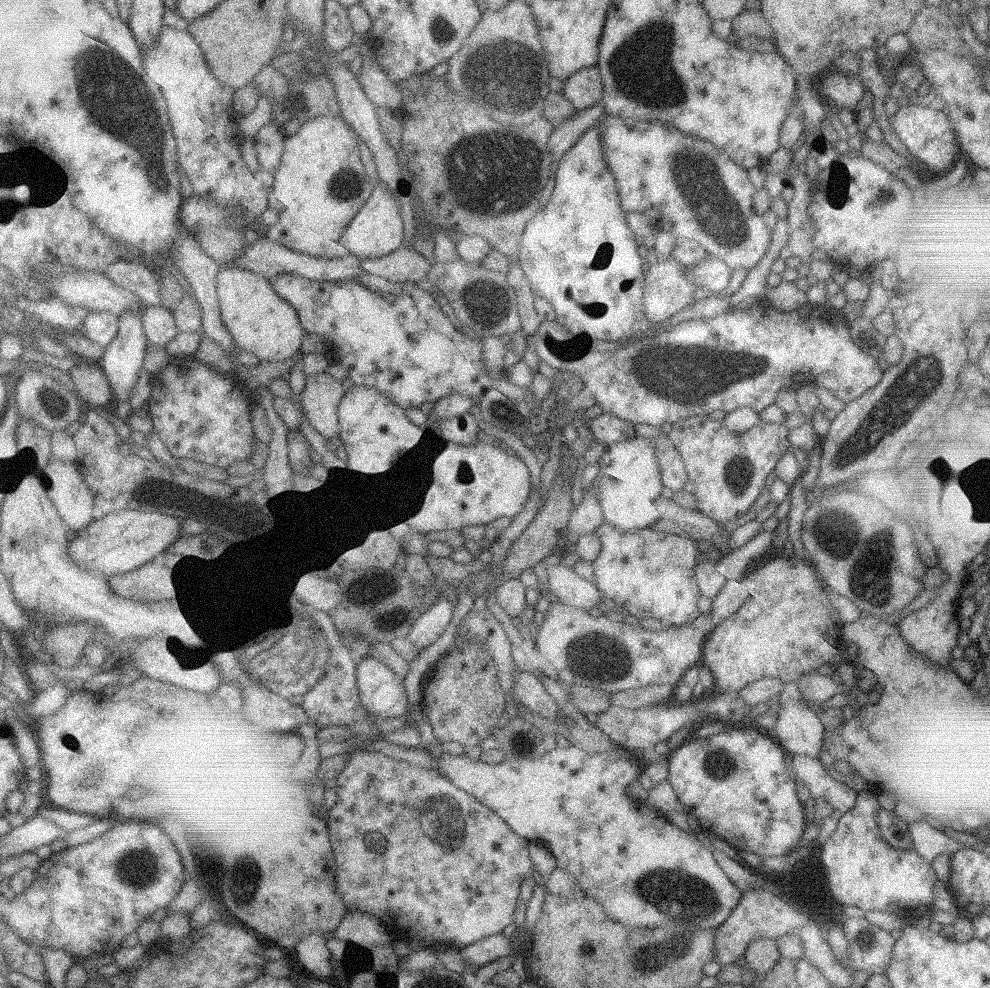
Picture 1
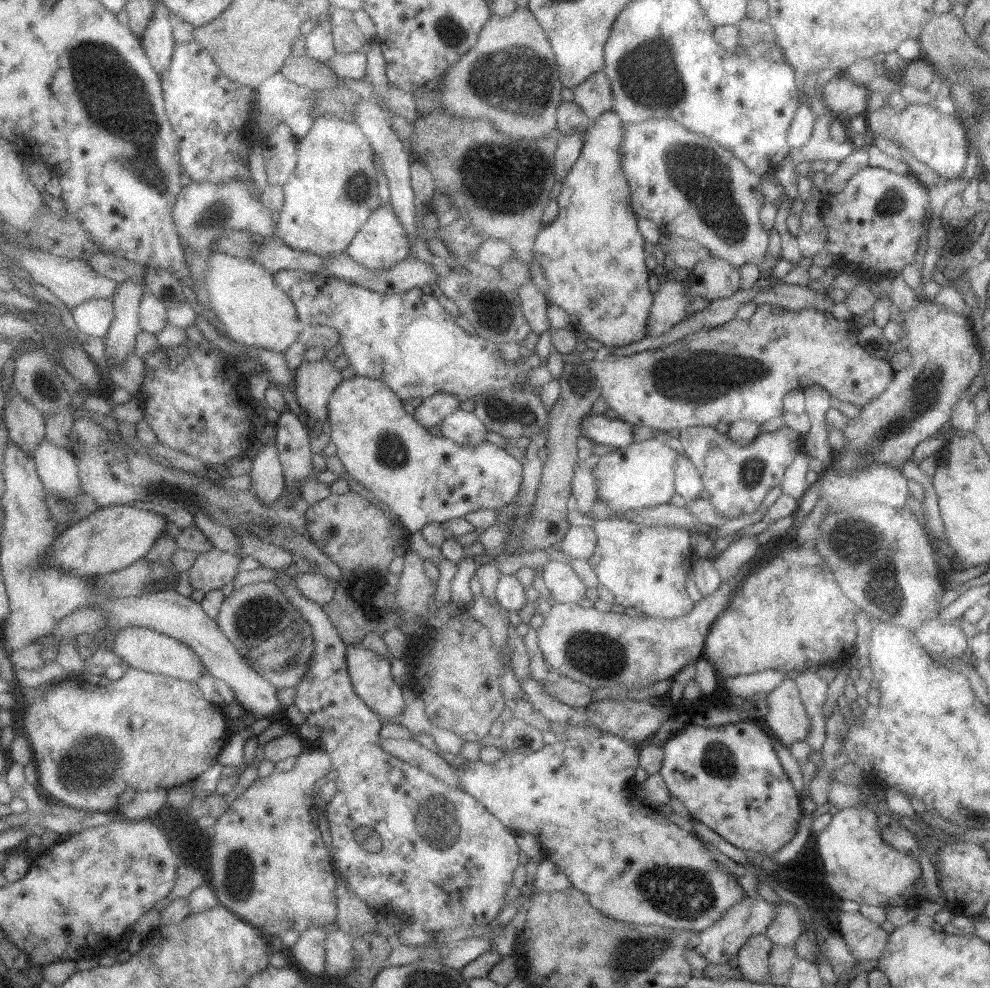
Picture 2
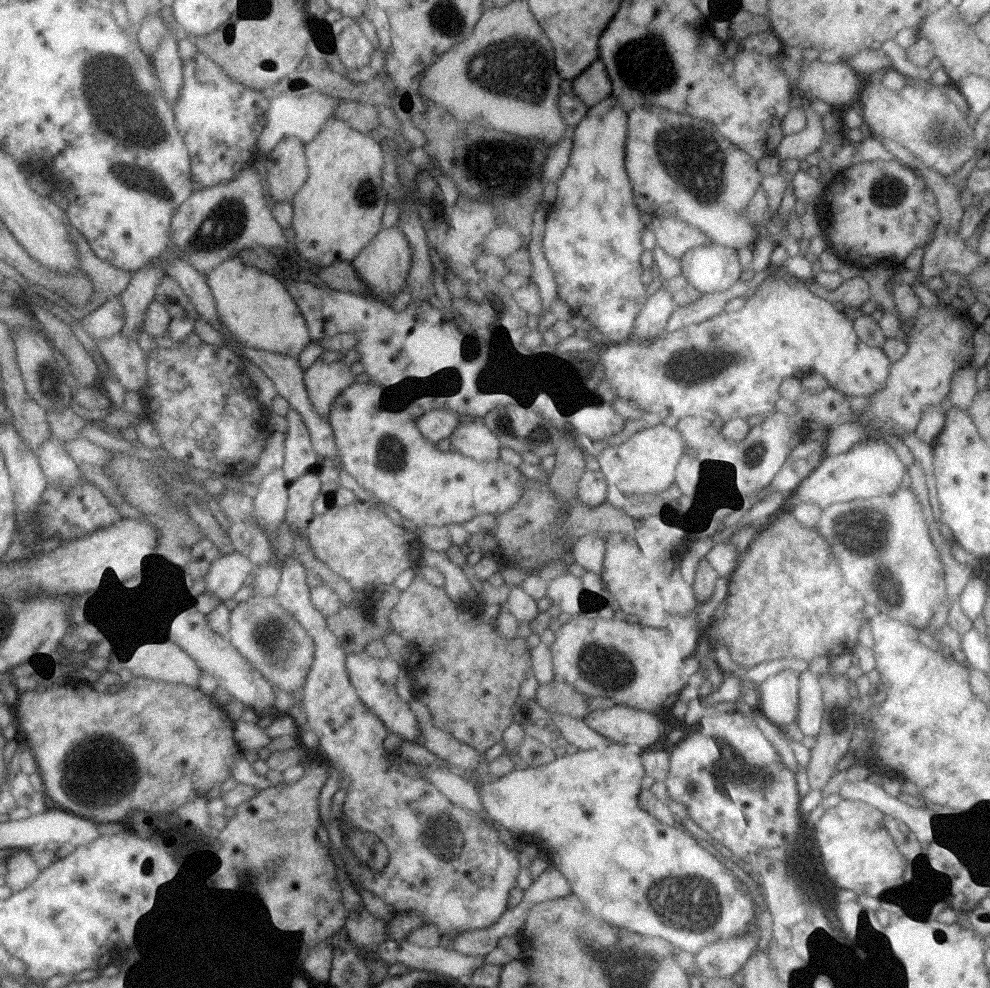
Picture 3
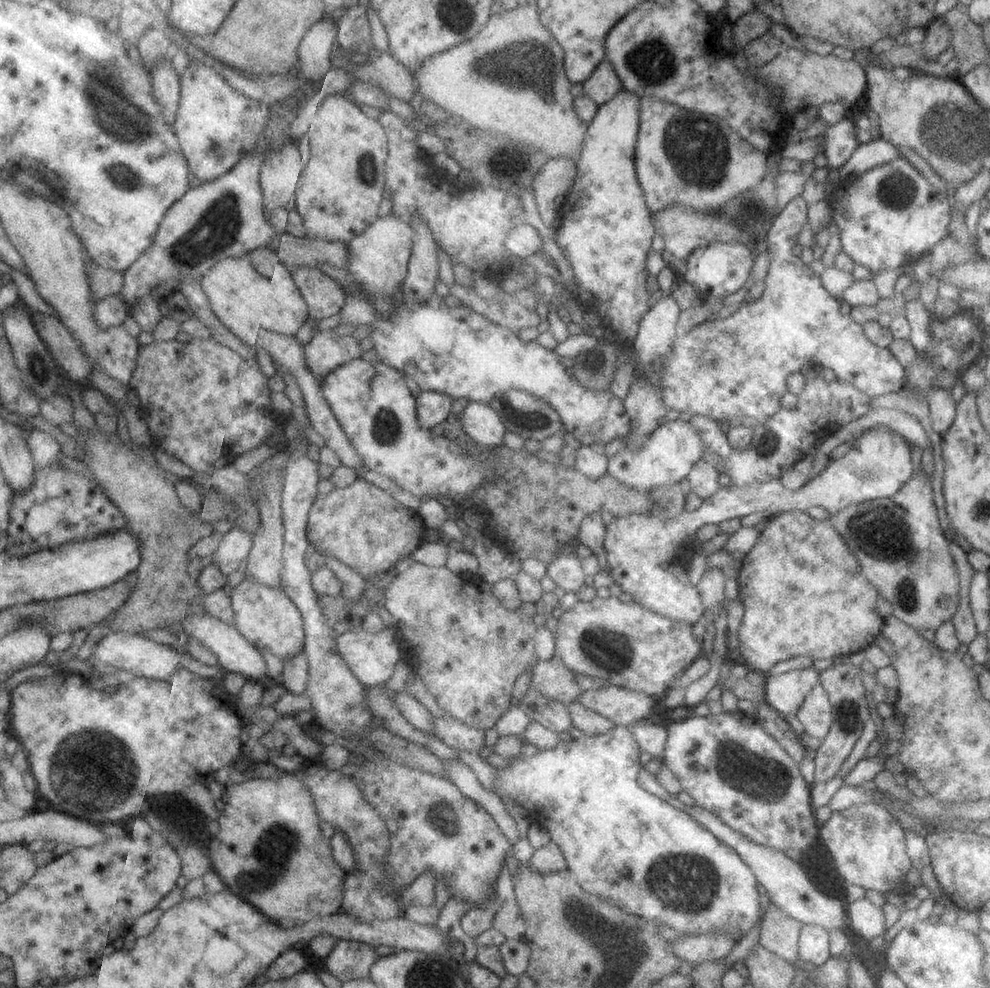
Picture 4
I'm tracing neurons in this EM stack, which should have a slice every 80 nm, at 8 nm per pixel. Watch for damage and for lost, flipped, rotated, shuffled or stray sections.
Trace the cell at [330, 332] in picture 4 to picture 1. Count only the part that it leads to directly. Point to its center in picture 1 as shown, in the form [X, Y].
[322, 396]

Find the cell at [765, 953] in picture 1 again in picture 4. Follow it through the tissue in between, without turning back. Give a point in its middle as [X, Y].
[770, 975]

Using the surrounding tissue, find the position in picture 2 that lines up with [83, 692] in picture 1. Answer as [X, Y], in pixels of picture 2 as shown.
[75, 686]

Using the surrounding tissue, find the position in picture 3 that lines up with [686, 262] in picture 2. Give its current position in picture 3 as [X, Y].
[681, 252]

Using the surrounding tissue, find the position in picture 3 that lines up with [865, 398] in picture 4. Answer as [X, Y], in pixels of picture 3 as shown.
[857, 399]

